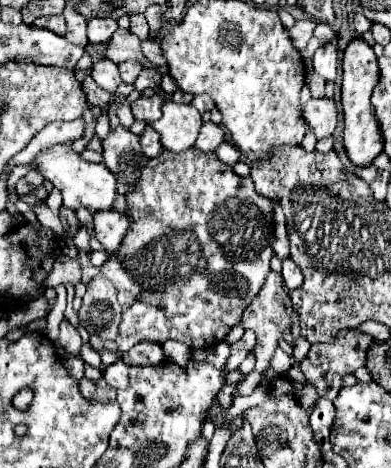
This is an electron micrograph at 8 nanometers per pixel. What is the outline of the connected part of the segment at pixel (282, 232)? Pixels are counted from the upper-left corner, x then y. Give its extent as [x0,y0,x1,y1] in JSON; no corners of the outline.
[271,201,289,259]

